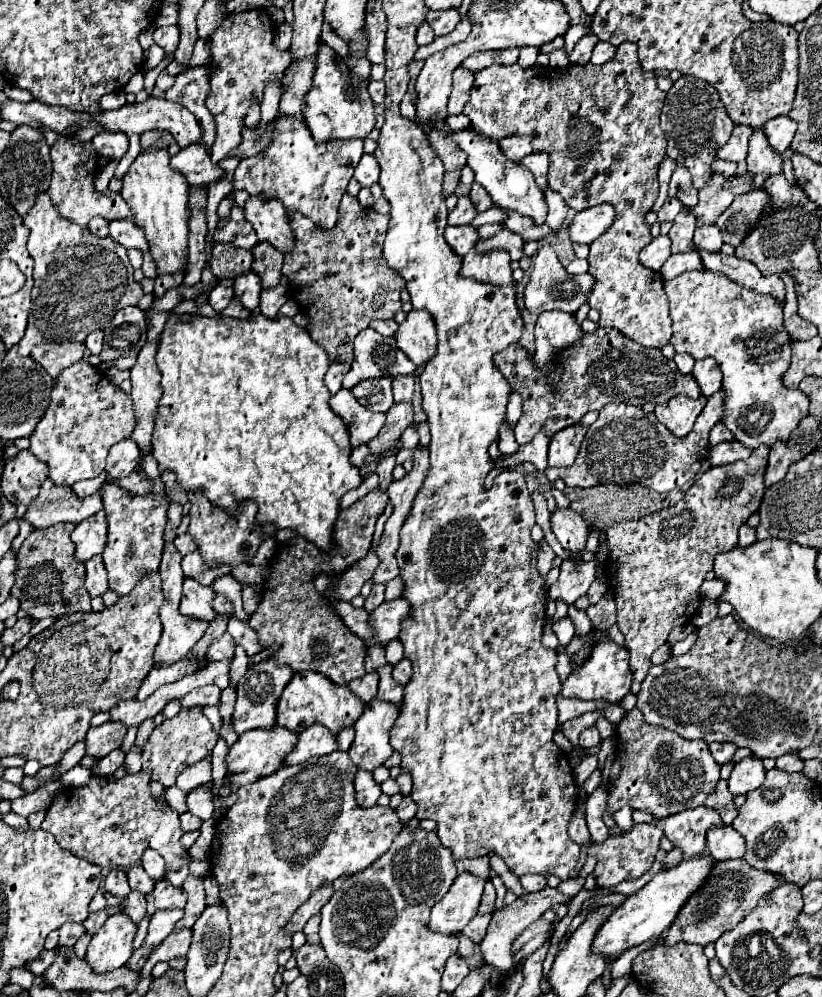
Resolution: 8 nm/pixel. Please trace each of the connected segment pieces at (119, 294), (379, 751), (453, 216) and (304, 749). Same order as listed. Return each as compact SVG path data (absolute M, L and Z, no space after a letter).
M41 193L33 209L23 217L29 227L27 251L35 259L35 285L31 291L31 311L25 337L19 341L19 355L29 355L39 343L85 341L97 329L105 331L113 313L137 305L145 295L141 283L133 279L127 249L111 237L97 237L87 227L65 221L47 193Z
M373 699L365 705L363 715L353 725L355 741L349 747L349 757L357 769L373 771L387 757L391 757L393 747L389 743L389 729L395 723L399 709L395 705L385 705L383 701Z
M463 195L457 201L457 207L449 213L449 225L471 225L475 215L477 209L473 209L473 201L467 195Z
M311 725L299 733L299 741L293 747L293 753L285 755L283 765L297 765L307 761L313 755L327 755L337 749L335 735L331 735L323 725Z

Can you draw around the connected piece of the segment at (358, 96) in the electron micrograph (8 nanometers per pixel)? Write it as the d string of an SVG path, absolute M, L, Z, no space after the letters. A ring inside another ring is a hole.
M327 45L319 49L319 63L313 75L313 87L305 97L305 117L309 131L317 143L325 141L345 141L345 139L367 139L375 127L373 101L367 93L367 85L355 75L343 75L333 63L335 51Z

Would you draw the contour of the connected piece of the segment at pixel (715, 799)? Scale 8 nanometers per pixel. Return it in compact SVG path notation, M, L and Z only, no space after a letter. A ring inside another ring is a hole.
M723 779L717 783L715 791L705 799L705 805L707 805L707 807L713 807L715 811L719 811L723 823L727 823L727 825L731 825L731 821L733 821L735 815L737 815L737 809L735 809L735 805L733 805L733 795L729 793L727 781L723 781Z

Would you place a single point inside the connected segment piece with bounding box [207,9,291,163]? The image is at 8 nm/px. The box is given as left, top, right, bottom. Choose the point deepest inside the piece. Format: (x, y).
(242, 58)

